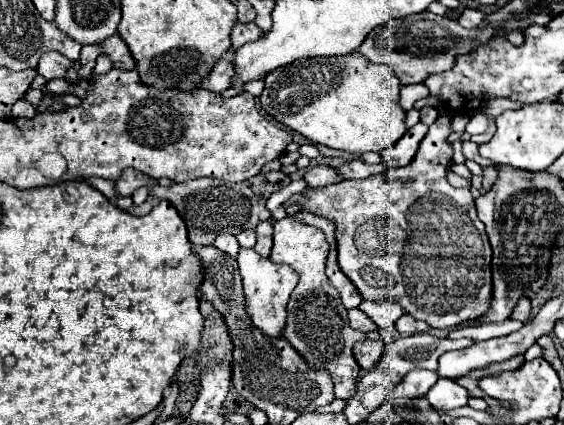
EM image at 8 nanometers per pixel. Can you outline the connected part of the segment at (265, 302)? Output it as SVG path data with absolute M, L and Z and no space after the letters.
M246 248L238 252L236 260L238 260L238 272L244 282L244 296L246 296L244 306L248 308L250 320L264 334L268 342L272 342L272 338L282 338L282 330L286 324L286 304L290 300L292 290L298 284L298 274L294 274L290 266L276 264L270 258L262 258L254 250L246 250Z

